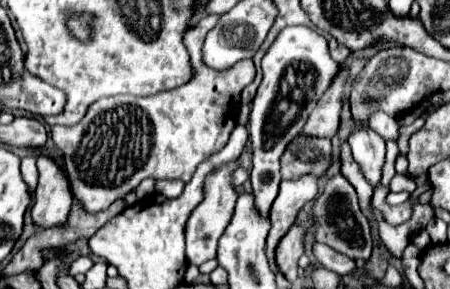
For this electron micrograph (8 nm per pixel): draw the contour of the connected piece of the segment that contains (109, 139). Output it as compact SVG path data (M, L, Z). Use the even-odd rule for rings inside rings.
M207 16L197 26L187 28L183 34L183 42L191 54L193 68L197 70L193 82L187 82L185 86L179 86L173 90L157 92L149 98L137 98L137 96L101 98L93 106L89 106L85 118L77 126L71 126L71 128L51 126L51 138L55 146L63 152L65 170L69 174L73 194L83 202L85 210L89 212L105 210L111 202L135 190L145 178L157 178L157 180L179 178L183 182L189 182L197 166L225 146L231 130L237 124L235 120L237 120L237 106L239 106L241 90L255 80L255 66L251 60L239 60L235 66L223 72L217 72L205 66L203 54L201 54L203 36L207 34L207 30L211 30L217 24L217 18L219 16Z

